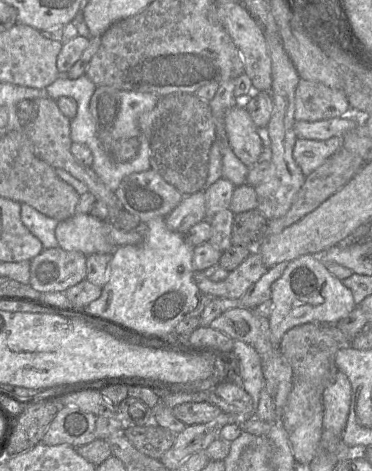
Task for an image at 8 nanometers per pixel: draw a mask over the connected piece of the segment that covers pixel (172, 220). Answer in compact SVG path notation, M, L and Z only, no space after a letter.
M204 190L184 196L182 201L165 217L168 229L181 234L205 219L207 218Z

